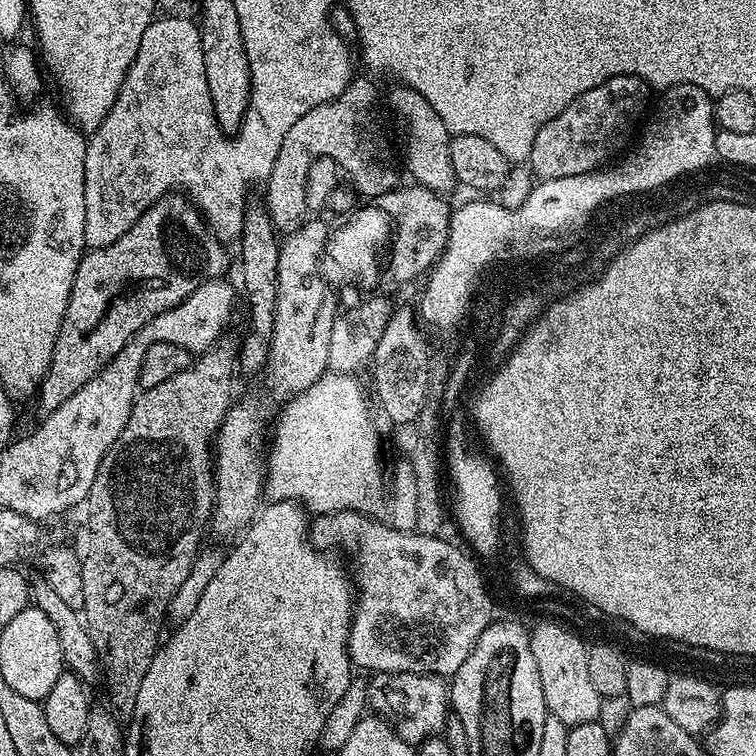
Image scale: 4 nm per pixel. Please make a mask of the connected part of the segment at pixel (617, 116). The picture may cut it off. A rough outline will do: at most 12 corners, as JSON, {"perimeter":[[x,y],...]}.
{"perimeter":[[615,76],[538,130],[540,180],[603,169],[625,151],[649,85]]}

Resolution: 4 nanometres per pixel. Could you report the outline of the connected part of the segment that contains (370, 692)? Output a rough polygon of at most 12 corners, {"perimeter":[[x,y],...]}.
{"perimeter":[[378,672],[367,707],[416,746],[448,724],[450,684]]}

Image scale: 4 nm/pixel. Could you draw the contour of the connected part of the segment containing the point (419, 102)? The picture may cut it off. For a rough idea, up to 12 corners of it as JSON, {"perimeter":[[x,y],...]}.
{"perimeter":[[413,88],[390,96],[400,156],[417,185],[458,182],[451,129]]}

